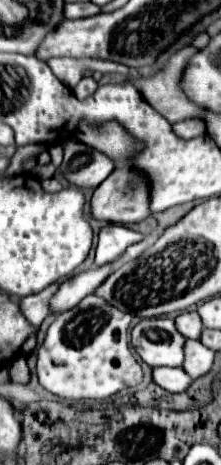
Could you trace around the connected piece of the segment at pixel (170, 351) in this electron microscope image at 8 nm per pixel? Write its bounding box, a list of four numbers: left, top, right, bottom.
[131,318,187,368]

